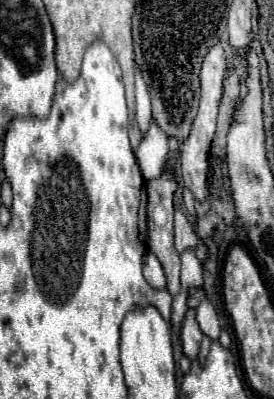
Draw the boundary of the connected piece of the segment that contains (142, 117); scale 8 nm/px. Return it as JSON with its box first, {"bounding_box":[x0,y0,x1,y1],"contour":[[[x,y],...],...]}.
{"bounding_box":[136,71,150,135],"contour":[[[136,71],[136,121],[140,131],[146,135],[148,127],[150,127],[150,95],[148,95],[148,87],[140,75],[140,71]]]}

